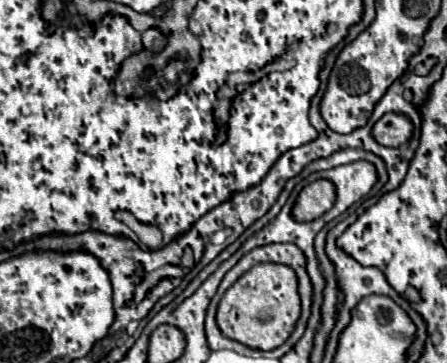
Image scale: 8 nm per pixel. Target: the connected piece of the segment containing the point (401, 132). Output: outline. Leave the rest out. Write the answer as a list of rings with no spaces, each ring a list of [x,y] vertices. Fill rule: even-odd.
[[[393,112],[383,114],[371,130],[373,138],[381,146],[391,146],[391,148],[407,142],[411,138],[411,132],[413,132],[411,122],[405,116],[399,116],[399,114],[393,114]]]

